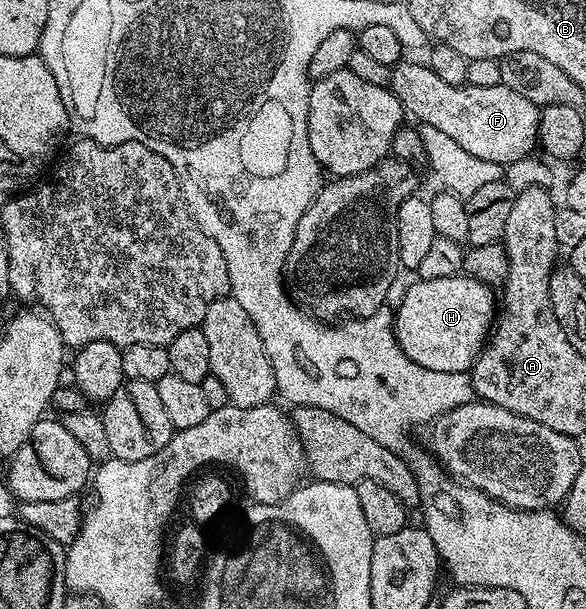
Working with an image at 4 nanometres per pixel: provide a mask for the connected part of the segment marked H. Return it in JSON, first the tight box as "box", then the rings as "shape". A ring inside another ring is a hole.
{"box":[393,274,499,372],"shape":[[[464,274],[430,280],[417,278],[414,281],[414,284],[402,294],[401,305],[395,308],[393,329],[403,354],[407,354],[411,362],[427,370],[469,372],[477,355],[485,349],[485,341],[489,339],[490,331],[495,324],[495,313],[498,311],[499,304],[495,299],[494,289],[483,281]]]}

